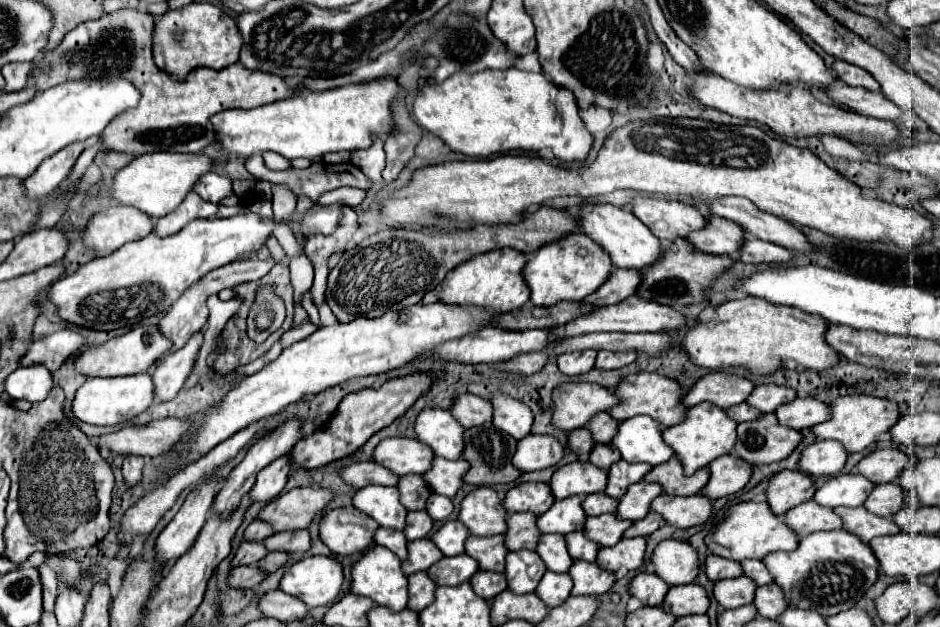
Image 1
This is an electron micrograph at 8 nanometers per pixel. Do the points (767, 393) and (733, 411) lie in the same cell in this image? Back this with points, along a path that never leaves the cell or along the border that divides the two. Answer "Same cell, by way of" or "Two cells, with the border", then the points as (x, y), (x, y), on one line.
Two cells, with the border (746, 401), (750, 406), (753, 406), (756, 410), (759, 410), (763, 413)

